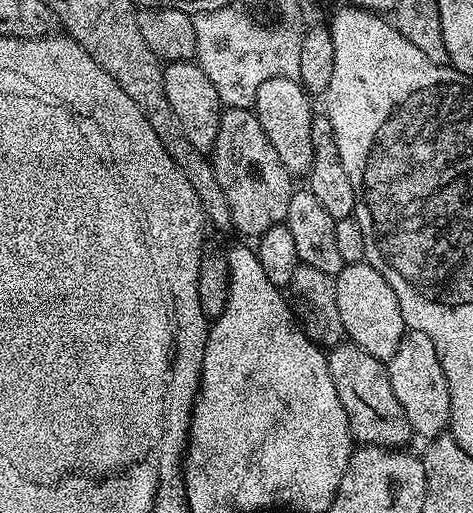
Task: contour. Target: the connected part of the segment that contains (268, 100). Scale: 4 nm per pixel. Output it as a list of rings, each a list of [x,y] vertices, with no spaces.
[[[278,77],[264,81],[258,89],[255,104],[255,114],[259,125],[263,125],[263,133],[267,133],[267,141],[271,141],[279,161],[283,161],[283,169],[287,169],[294,177],[308,176],[313,160],[311,121],[315,108],[309,104],[309,100],[311,95],[298,80]]]

